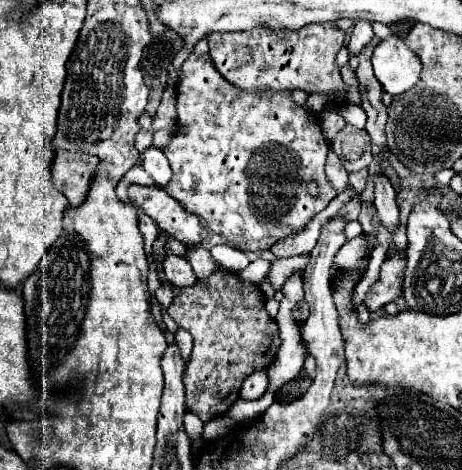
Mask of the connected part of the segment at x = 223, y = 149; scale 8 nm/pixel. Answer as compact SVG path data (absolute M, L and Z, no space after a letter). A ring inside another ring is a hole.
M190 55L182 67L184 75L178 83L178 131L174 135L174 139L162 149L172 165L172 171L174 171L174 177L172 181L168 183L166 191L192 215L200 215L204 221L206 221L206 227L214 233L214 235L220 235L222 239L226 239L230 245L234 245L236 249L240 251L250 251L250 253L260 253L260 251L266 251L270 249L274 243L294 235L294 233L300 233L322 209L326 209L326 205L336 197L332 185L328 183L326 179L326 173L324 173L324 163L326 163L326 151L328 151L328 145L324 141L324 135L322 135L322 129L318 125L318 121L314 119L314 115L310 115L304 107L296 105L290 97L288 91L264 91L264 93L246 93L246 91L238 91L236 87L232 87L228 81L222 79L222 75L216 71L212 59L208 55L204 57L196 57L196 55ZM316 181L318 185L318 195L308 195L308 183Z

